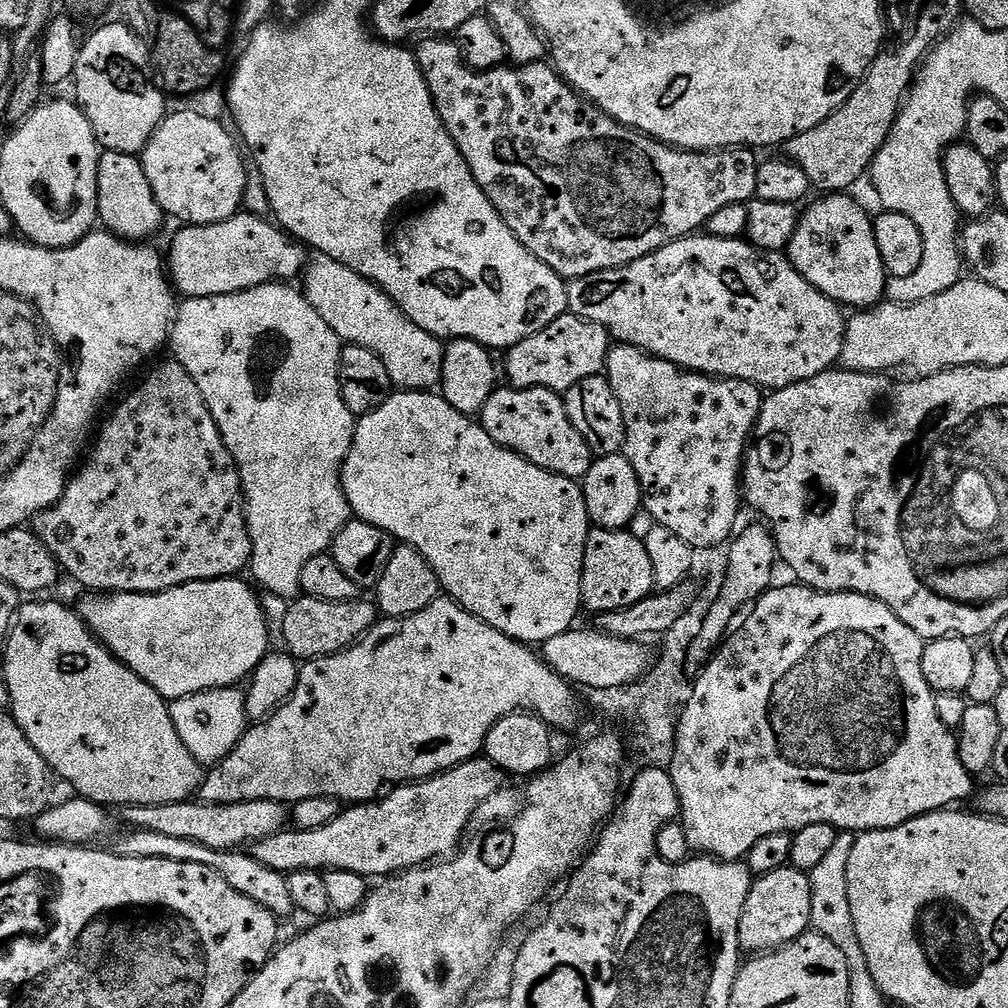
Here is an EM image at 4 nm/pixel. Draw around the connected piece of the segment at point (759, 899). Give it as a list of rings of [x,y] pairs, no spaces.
[[[791,866],[774,870],[774,874],[757,876],[742,910],[742,922],[738,926],[740,947],[748,954],[767,954],[783,948],[792,940],[809,931],[811,875]]]

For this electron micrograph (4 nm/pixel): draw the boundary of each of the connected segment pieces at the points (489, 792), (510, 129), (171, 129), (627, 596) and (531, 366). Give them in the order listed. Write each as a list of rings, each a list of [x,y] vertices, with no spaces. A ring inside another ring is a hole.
[[[488,759],[467,760],[465,764],[447,768],[429,780],[393,787],[388,797],[385,795],[375,802],[361,802],[345,807],[334,818],[334,822],[326,822],[326,826],[318,826],[318,830],[296,828],[255,841],[251,845],[250,854],[258,862],[262,862],[262,866],[270,866],[270,870],[285,874],[298,870],[346,870],[365,878],[388,878],[393,874],[407,872],[410,868],[427,866],[455,853],[465,839],[464,827],[471,822],[472,815],[503,786],[504,780],[506,781],[505,773],[493,766]]]
[[[424,38],[414,48],[414,55],[422,74],[426,78],[426,86],[432,95],[434,106],[464,161],[470,166],[470,174],[474,174],[474,182],[482,186],[486,198],[498,210],[498,214],[514,230],[518,242],[534,254],[550,270],[554,270],[565,281],[577,280],[580,276],[589,276],[595,272],[601,272],[607,268],[621,268],[624,264],[634,262],[638,258],[657,252],[662,246],[670,242],[682,239],[683,236],[691,236],[699,233],[707,225],[709,218],[718,214],[722,206],[742,204],[751,201],[756,194],[756,165],[757,153],[746,148],[725,148],[714,152],[687,152],[684,148],[674,148],[670,144],[663,144],[661,140],[655,140],[652,136],[646,136],[634,128],[628,128],[624,124],[591,104],[584,99],[579,92],[575,92],[568,83],[560,77],[555,67],[548,62],[535,64],[522,64],[519,66],[501,66],[491,68],[489,72],[477,72],[475,68],[469,68],[462,62],[460,48],[452,38]]]
[[[200,112],[165,115],[142,153],[150,190],[154,190],[154,198],[165,217],[173,216],[184,226],[213,224],[241,211],[240,203],[248,188],[248,172],[240,157],[241,145],[237,137],[229,132],[218,121]]]
[[[593,527],[589,531],[582,570],[582,604],[587,611],[589,608],[592,614],[599,614],[629,608],[651,596],[655,588],[654,569],[643,540],[634,538],[628,530]]]
[[[565,314],[546,326],[537,336],[518,342],[507,349],[508,380],[514,388],[548,388],[561,394],[582,378],[599,376],[608,363],[610,337],[608,331],[581,316]]]

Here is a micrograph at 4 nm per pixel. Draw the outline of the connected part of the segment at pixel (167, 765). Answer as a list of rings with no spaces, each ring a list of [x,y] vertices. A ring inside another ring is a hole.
[[[48,600],[45,604],[28,604],[21,607],[11,632],[8,634],[8,642],[3,645],[4,664],[2,671],[6,674],[6,682],[10,686],[10,715],[16,724],[26,734],[30,746],[42,754],[42,758],[47,762],[49,769],[57,777],[60,776],[73,788],[73,793],[79,794],[83,799],[93,800],[95,804],[109,806],[108,804],[120,804],[119,806],[131,806],[133,804],[173,804],[183,800],[191,801],[200,791],[200,785],[206,775],[205,769],[199,760],[186,750],[182,738],[178,738],[178,730],[172,721],[172,710],[169,701],[163,700],[134,670],[130,670],[123,662],[112,654],[112,651],[105,648],[80,616],[79,611],[67,608],[64,604],[55,604]]]

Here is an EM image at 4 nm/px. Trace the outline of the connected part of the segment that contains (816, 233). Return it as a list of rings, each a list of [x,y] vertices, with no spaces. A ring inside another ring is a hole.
[[[828,194],[823,198],[816,198],[812,205],[800,213],[800,225],[788,242],[786,255],[788,261],[822,294],[829,296],[841,306],[849,304],[852,310],[865,310],[878,305],[885,299],[888,281],[890,279],[884,271],[882,254],[878,254],[878,242],[874,242],[873,217],[864,213],[864,208],[856,200],[851,200],[848,194]]]

